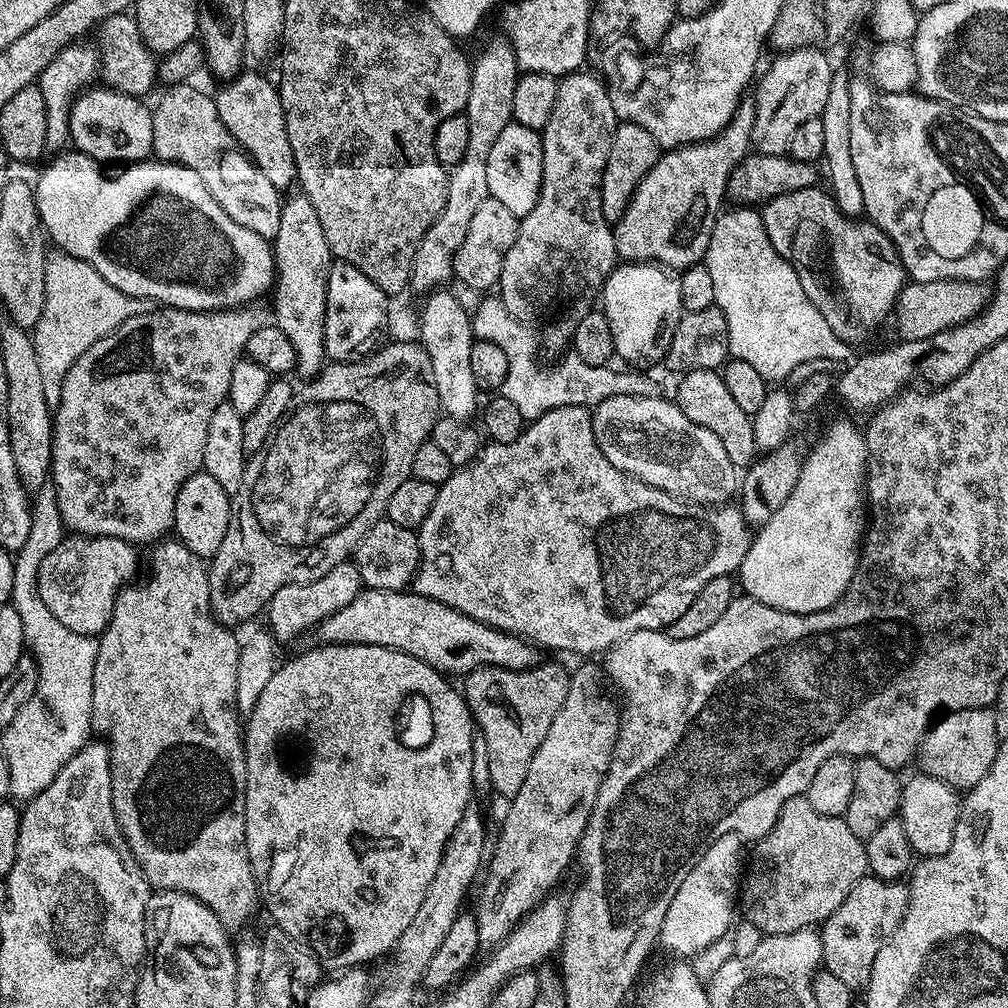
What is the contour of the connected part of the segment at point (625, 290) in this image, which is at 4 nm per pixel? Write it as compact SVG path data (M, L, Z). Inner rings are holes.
M624 262L612 269L602 283L604 290L604 317L610 322L610 335L614 338L614 353L625 360L625 365L656 364L665 359L670 350L670 342L674 338L674 330L680 317L684 315L680 281L671 271L651 262Z

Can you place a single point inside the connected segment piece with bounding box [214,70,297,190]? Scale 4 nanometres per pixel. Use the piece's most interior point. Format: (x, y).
(252, 111)

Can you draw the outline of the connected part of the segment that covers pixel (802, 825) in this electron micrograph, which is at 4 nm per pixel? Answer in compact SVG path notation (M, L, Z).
M807 795L786 802L778 822L753 848L739 887L738 908L764 936L823 925L853 886L869 875L864 841L850 834L841 817L818 814Z

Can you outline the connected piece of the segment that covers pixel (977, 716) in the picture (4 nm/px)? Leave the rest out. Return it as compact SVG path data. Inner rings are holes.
M967 708L945 712L921 736L914 749L914 763L920 767L917 769L923 775L957 790L967 790L990 770L998 744L996 715L993 711L988 708Z

